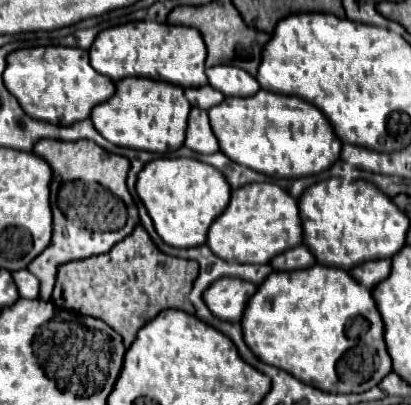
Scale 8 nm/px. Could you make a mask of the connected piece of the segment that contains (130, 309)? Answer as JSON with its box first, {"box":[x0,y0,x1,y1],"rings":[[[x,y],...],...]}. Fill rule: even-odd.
{"box":[52,226,198,348],"rings":[[[136,226],[134,232],[110,252],[58,266],[52,302],[58,308],[100,318],[122,336],[122,342],[128,348],[136,338],[136,332],[158,312],[168,308],[184,310],[188,314],[194,312],[188,302],[188,292],[192,290],[196,276],[198,264],[194,260],[162,254],[150,240],[148,232],[142,226]]]}

